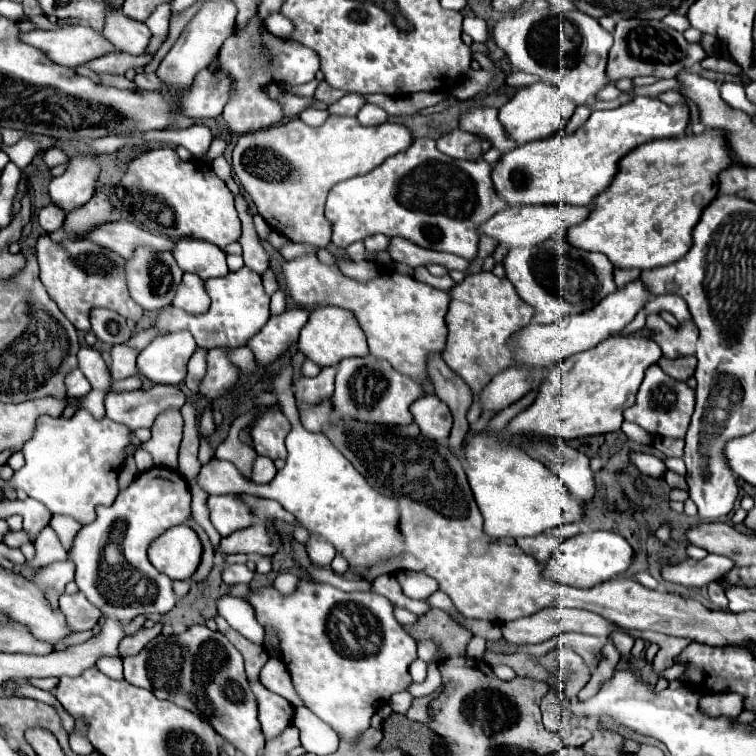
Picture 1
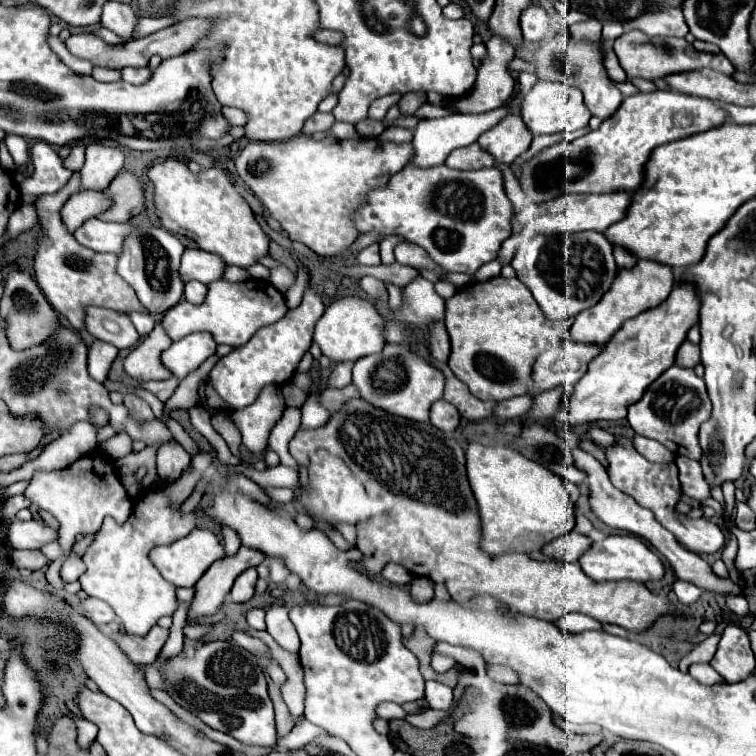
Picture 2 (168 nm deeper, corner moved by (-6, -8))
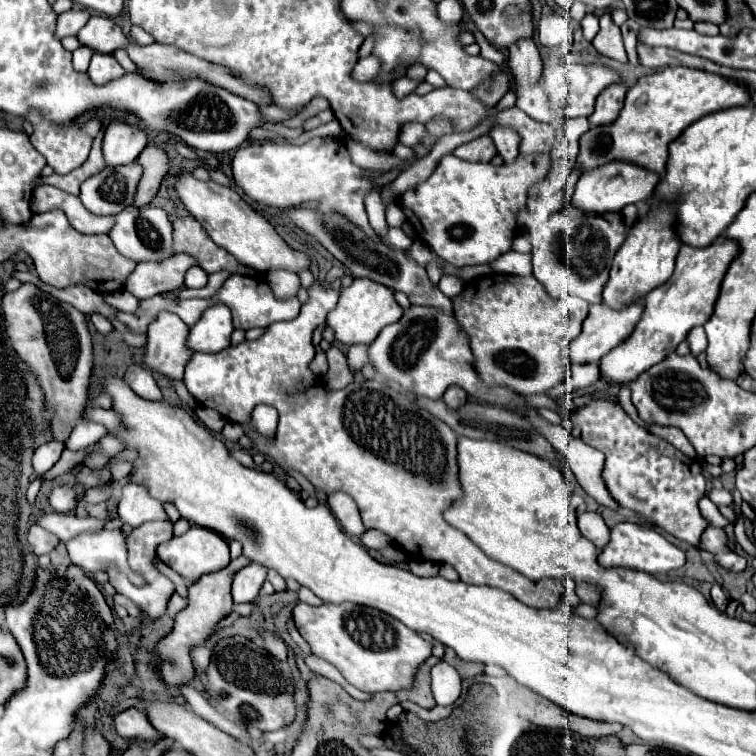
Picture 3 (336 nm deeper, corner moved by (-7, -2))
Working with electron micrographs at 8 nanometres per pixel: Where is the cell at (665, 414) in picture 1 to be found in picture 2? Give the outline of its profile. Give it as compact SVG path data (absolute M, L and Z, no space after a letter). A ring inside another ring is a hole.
M672 365L652 385L648 385L640 401L628 407L626 419L636 433L660 441L664 447L668 447L676 455L684 455L700 461L702 449L698 441L698 429L704 421L708 421L710 411L712 411L712 403L706 393L704 379L700 379L694 373L694 369ZM670 431L676 431L676 433L670 433Z

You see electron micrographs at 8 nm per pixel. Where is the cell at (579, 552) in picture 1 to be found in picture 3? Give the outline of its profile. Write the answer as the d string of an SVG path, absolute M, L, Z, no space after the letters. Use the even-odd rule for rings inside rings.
M619 523L611 529L611 541L601 549L597 557L601 567L619 567L631 571L645 571L649 575L663 575L667 571L679 569L685 563L685 553L663 539L653 527L637 523Z

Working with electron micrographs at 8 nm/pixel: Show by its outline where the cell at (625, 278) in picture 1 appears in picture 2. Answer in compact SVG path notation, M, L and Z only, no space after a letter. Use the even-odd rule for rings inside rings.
M614 246L613 254L618 269L630 268L636 264L636 257L622 247Z

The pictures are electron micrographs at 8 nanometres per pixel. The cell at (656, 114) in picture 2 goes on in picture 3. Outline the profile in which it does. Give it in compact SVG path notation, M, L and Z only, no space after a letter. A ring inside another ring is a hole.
M667 67L659 73L641 77L627 91L625 105L613 123L591 127L579 137L579 153L575 165L581 173L585 173L589 169L603 167L611 161L623 161L663 175L667 161L667 145L677 139L685 127L709 113L741 107L747 103L747 89L735 81L689 67Z

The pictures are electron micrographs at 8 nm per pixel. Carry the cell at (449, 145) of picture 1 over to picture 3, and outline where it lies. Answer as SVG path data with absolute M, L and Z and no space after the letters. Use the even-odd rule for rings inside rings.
M483 135L483 137L479 137L479 139L473 139L473 141L457 147L457 149L453 151L453 155L459 157L459 159L463 159L463 161L489 163L489 161L497 155L497 151L495 151L495 145L493 145L491 137L489 137L489 135Z

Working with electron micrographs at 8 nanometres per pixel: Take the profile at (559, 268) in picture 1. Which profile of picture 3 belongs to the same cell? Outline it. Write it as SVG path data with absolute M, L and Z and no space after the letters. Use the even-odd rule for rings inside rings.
M561 209L549 217L549 221L541 223L531 235L531 261L533 261L533 277L543 285L549 297L563 299L567 295L581 297L589 305L601 303L601 289L609 279L611 261L619 247L623 245L627 231L623 225L621 213L617 215L571 215L571 227L567 225L567 211Z

